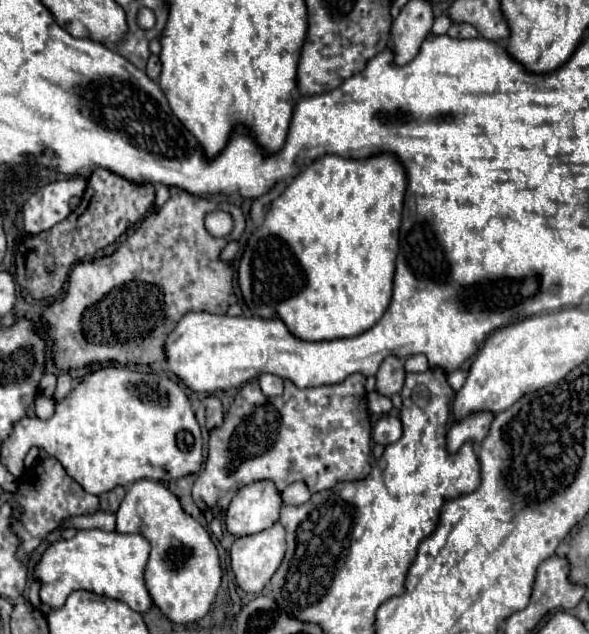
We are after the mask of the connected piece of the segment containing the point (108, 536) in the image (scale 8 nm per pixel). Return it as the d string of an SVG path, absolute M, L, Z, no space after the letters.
M102 529L78 531L72 539L58 539L42 555L36 577L40 579L40 599L52 609L64 605L72 591L92 591L102 597L110 597L130 605L138 613L148 613L152 609L152 597L144 583L144 567L148 563L150 543L142 535L122 535L108 533Z

